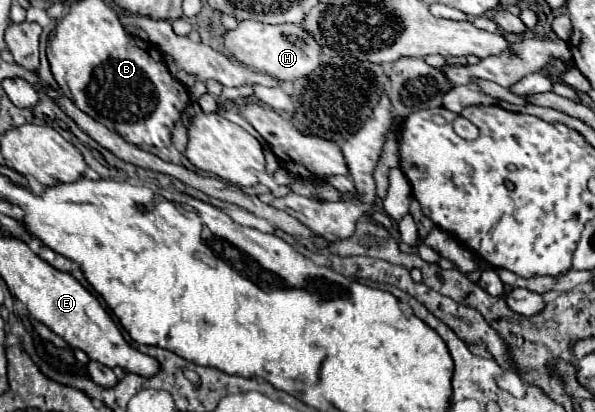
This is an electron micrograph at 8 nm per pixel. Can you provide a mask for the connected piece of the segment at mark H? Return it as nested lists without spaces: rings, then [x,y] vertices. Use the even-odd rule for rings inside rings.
[[[241,21],[237,29],[227,31],[225,47],[241,63],[255,67],[279,81],[295,81],[313,73],[321,63],[321,45],[315,41],[313,33],[301,25],[267,25],[259,21]]]

